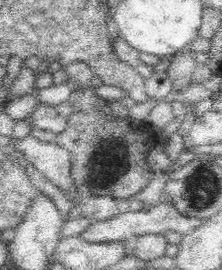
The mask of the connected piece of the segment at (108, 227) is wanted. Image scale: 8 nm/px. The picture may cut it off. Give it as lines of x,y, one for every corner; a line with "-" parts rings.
163,203
157,206
152,206
146,212
128,210
125,213
118,212
117,215
98,221
90,225
86,230
83,230
79,236
81,240
89,243
113,243
128,239
129,237
139,237
147,234
162,235
166,231
175,231
179,235
188,234
193,228
196,228
204,219
195,217
185,217
178,211
173,209
170,203

